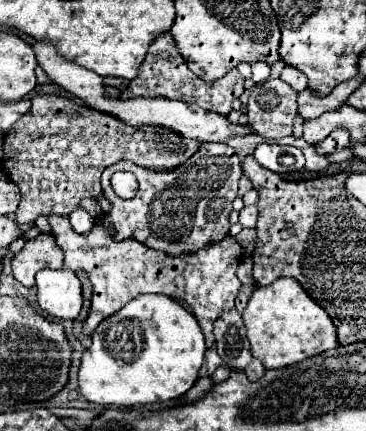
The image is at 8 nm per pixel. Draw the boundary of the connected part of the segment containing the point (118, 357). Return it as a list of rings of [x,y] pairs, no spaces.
[[[141,295],[119,309],[111,319],[105,319],[91,335],[91,347],[83,353],[79,369],[81,393],[91,403],[99,405],[147,405],[155,401],[169,401],[185,395],[199,377],[205,357],[205,339],[197,319],[177,301],[167,295]]]

